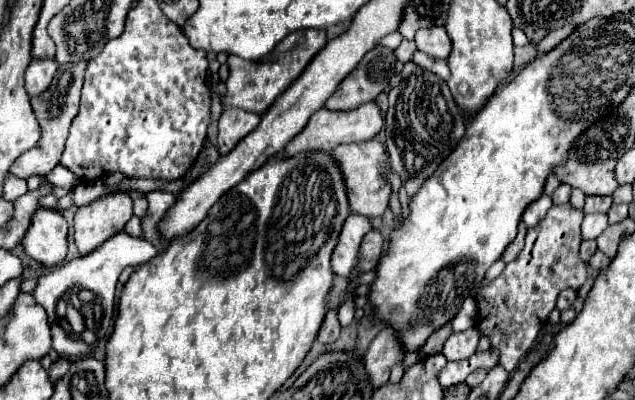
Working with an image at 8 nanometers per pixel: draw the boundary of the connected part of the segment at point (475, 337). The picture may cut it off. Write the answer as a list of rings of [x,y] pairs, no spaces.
[[[477,326],[469,328],[465,332],[451,334],[443,346],[443,356],[447,360],[465,360],[475,354],[479,340],[481,340],[481,332]]]

